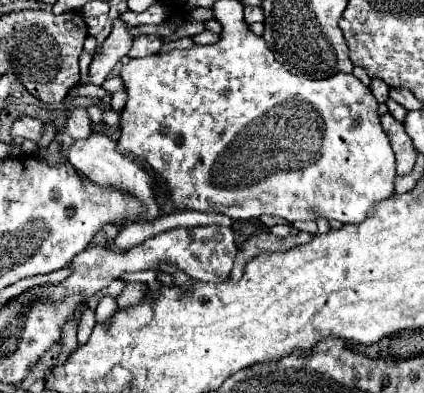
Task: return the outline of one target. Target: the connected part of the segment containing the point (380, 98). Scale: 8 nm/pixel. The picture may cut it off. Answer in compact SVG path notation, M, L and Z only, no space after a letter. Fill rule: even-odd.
M373 79L370 89L378 103L385 103L388 100L390 88L380 79Z

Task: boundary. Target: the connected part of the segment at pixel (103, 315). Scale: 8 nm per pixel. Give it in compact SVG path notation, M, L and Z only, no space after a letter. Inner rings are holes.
M105 297L105 299L101 299L99 307L95 309L97 323L109 323L109 319L113 317L115 311L117 311L117 301L115 301L113 297Z

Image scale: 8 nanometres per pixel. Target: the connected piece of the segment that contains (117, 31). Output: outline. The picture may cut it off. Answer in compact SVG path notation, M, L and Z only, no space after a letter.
M117 19L113 23L113 31L111 35L105 39L105 43L101 45L101 49L95 53L91 65L89 65L89 83L91 85L101 85L107 75L111 73L111 69L115 67L115 63L127 55L129 47L131 47L133 37L127 31L127 25Z

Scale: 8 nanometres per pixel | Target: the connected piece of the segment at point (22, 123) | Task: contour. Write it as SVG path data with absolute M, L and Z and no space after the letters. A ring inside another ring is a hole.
M23 117L23 119L17 119L11 127L11 135L19 135L23 139L31 139L31 141L39 141L41 139L41 133L43 133L43 123L39 119L33 119L33 117Z

